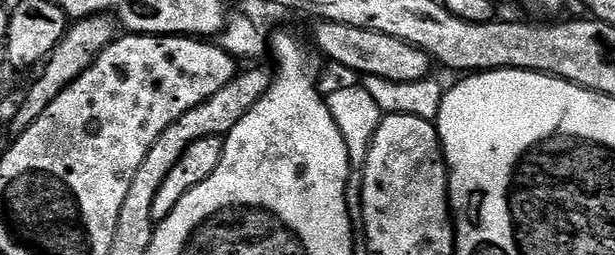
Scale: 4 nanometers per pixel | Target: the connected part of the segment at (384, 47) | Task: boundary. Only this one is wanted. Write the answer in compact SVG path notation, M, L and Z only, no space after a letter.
M318 21L315 26L314 41L319 49L317 52L331 57L336 64L343 65L354 73L362 73L363 78L379 77L403 83L409 81L418 83L429 74L426 72L429 71L430 65L432 66L432 59L424 50L409 45L407 41L401 41L392 35L384 35L380 31L368 31L344 23Z

